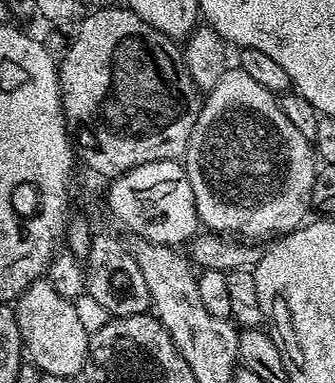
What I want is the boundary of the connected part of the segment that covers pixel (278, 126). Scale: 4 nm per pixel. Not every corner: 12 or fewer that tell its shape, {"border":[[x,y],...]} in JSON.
{"border":[[228,67],[185,154],[204,230],[308,220],[317,172],[280,98]]}

